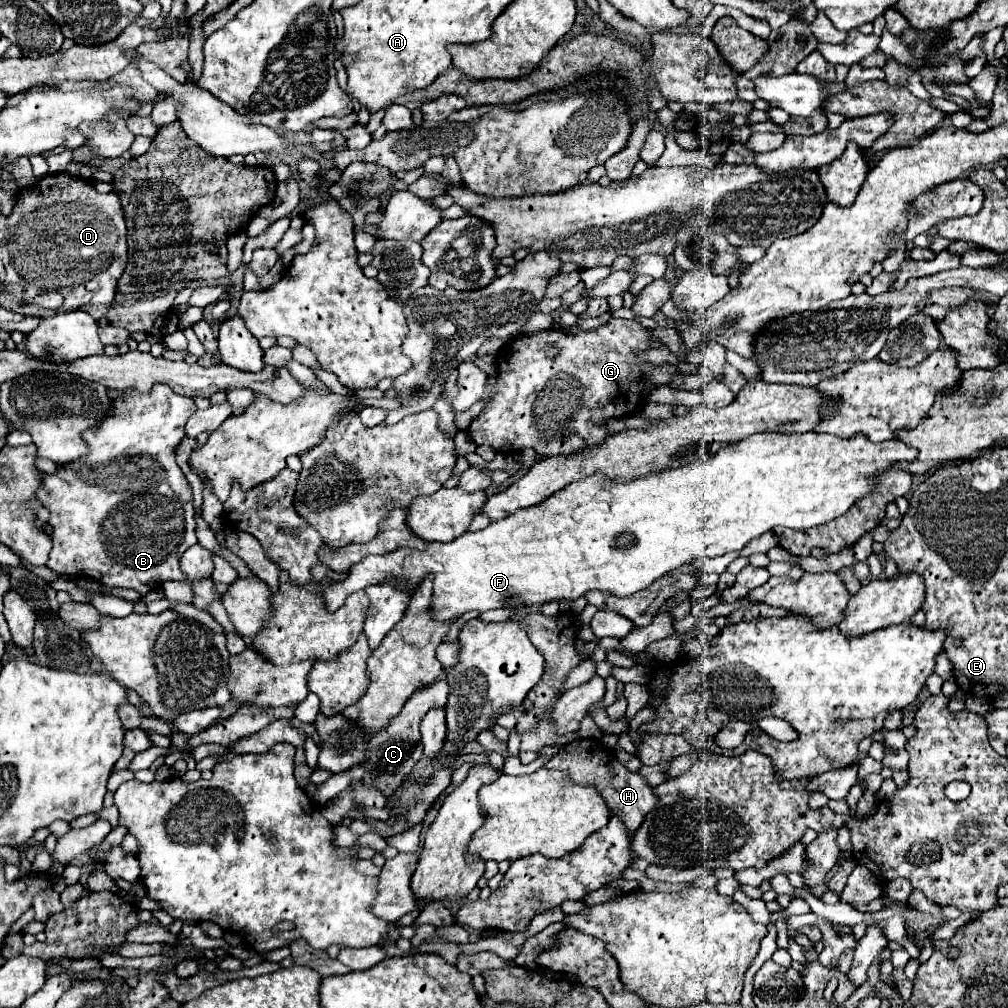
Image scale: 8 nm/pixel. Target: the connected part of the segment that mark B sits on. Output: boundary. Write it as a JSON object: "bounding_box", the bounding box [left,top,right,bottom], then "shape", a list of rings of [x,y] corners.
{"bounding_box":[37,383,197,595],"shape":[[[155,383],[151,387],[151,391],[147,393],[139,393],[139,391],[123,391],[123,397],[113,399],[113,407],[109,407],[109,415],[105,415],[105,419],[101,419],[101,423],[97,423],[95,427],[83,431],[83,439],[89,445],[89,451],[85,453],[85,457],[75,459],[73,463],[61,465],[57,467],[55,473],[41,473],[41,487],[37,489],[37,499],[41,501],[43,507],[49,509],[49,519],[47,525],[53,527],[53,549],[49,553],[49,561],[47,567],[51,571],[55,571],[57,575],[87,575],[95,581],[99,581],[103,587],[125,587],[125,589],[135,589],[141,595],[149,593],[151,589],[155,589],[159,583],[165,583],[169,579],[175,581],[185,581],[183,571],[179,569],[179,559],[181,555],[187,551],[187,547],[191,547],[193,543],[197,543],[195,537],[195,519],[193,519],[193,495],[191,495],[191,485],[187,483],[183,471],[179,469],[179,465],[175,463],[175,447],[181,443],[181,439],[185,437],[185,423],[187,419],[197,411],[195,403],[191,397],[183,397],[177,395],[169,385],[161,385]]]}

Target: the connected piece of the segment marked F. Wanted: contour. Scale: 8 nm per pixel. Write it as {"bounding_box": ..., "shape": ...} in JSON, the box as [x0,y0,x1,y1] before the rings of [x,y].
{"bounding_box":[321,433,917,621],"shape":[[[763,433],[763,435],[751,435],[745,441],[733,443],[729,447],[723,447],[715,457],[709,457],[705,461],[697,459],[685,467],[677,467],[677,469],[661,469],[661,471],[651,471],[643,477],[633,477],[629,481],[611,481],[605,475],[593,475],[593,477],[585,477],[581,481],[571,483],[569,487],[553,493],[549,499],[545,499],[545,503],[533,505],[533,507],[525,507],[525,511],[515,511],[513,515],[501,519],[501,521],[493,521],[487,529],[483,531],[467,531],[461,537],[457,537],[455,541],[449,543],[441,543],[441,541],[431,541],[427,543],[425,551],[417,551],[417,549],[397,549],[389,555],[369,555],[365,559],[361,559],[361,563],[353,565],[347,573],[345,581],[339,583],[331,583],[325,587],[325,593],[321,593],[325,597],[325,605],[327,611],[337,611],[345,599],[355,593],[355,591],[363,591],[369,585],[391,585],[397,587],[399,591],[407,591],[409,595],[413,595],[421,581],[425,581],[427,575],[433,575],[433,599],[431,599],[431,619],[437,621],[449,621],[449,619],[457,619],[467,611],[491,611],[491,609],[499,609],[499,607],[523,607],[523,605],[543,605],[549,601],[561,601],[561,599],[577,599],[581,595],[585,595],[587,591],[599,589],[599,591],[609,591],[617,597],[629,597],[645,587],[649,587],[655,579],[659,579],[661,575],[669,573],[675,567],[681,567],[685,563],[691,563],[697,557],[719,557],[723,553],[729,551],[741,551],[751,539],[771,531],[773,527],[789,527],[795,531],[803,531],[803,529],[811,529],[823,523],[829,523],[835,517],[841,517],[843,513],[849,511],[849,507],[861,499],[863,495],[871,493],[875,487],[875,473],[877,471],[887,471],[895,461],[913,461],[917,457],[917,449],[907,447],[905,443],[899,441],[883,441],[883,443],[871,443],[865,435],[855,435],[851,439],[841,439],[837,435],[829,435],[829,433],[801,433],[801,435],[783,435],[783,433]]]}

